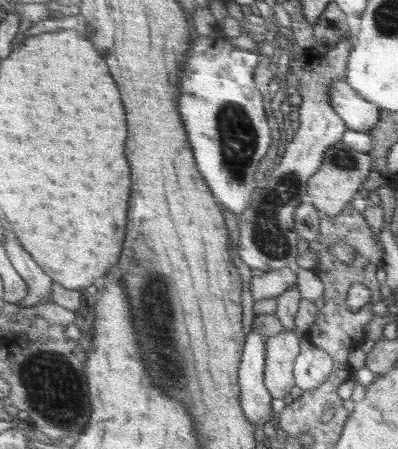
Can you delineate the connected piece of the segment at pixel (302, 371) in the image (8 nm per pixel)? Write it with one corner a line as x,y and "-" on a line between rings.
304,336
301,339
301,353
293,367
295,385
303,391
311,391
319,387
331,372
332,359
329,354
319,346
315,347

